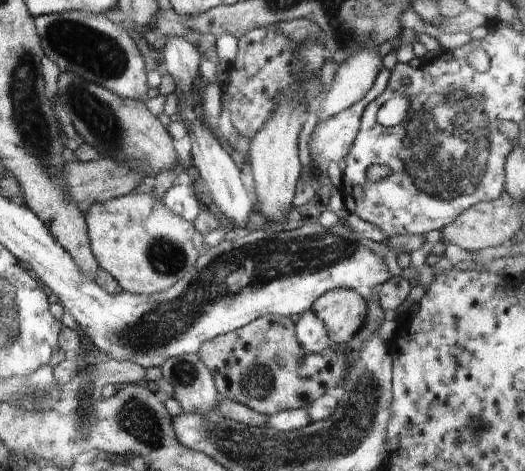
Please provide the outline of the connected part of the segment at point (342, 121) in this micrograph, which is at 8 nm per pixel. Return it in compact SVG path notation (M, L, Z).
M382 67L380 73L378 73L378 78L376 79L374 86L361 101L358 101L349 109L334 115L334 117L330 117L330 119L326 119L326 121L319 121L317 123L309 139L310 156L315 165L324 167L325 164L329 162L333 161L338 163L348 156L350 147L352 147L360 129L360 121L364 109L366 109L374 99L378 99L378 97L384 93L386 87L388 87L390 75L391 71Z

